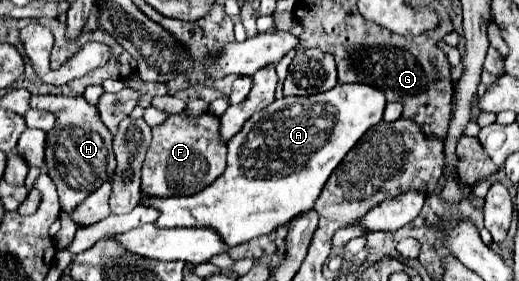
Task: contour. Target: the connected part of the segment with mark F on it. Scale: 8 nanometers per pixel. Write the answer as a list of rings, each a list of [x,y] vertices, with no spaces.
[[[185,114],[169,116],[161,126],[153,128],[153,140],[147,150],[143,162],[143,176],[141,176],[141,190],[153,196],[193,196],[213,184],[225,170],[225,154],[227,144],[219,136],[219,118],[213,114],[203,114],[199,118],[191,118]]]

